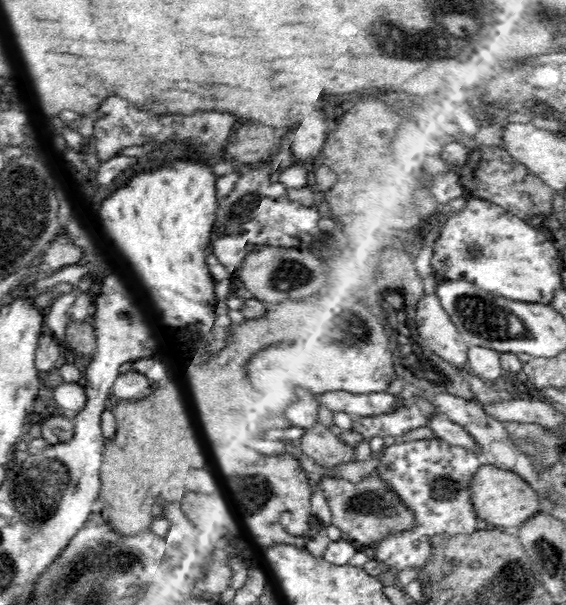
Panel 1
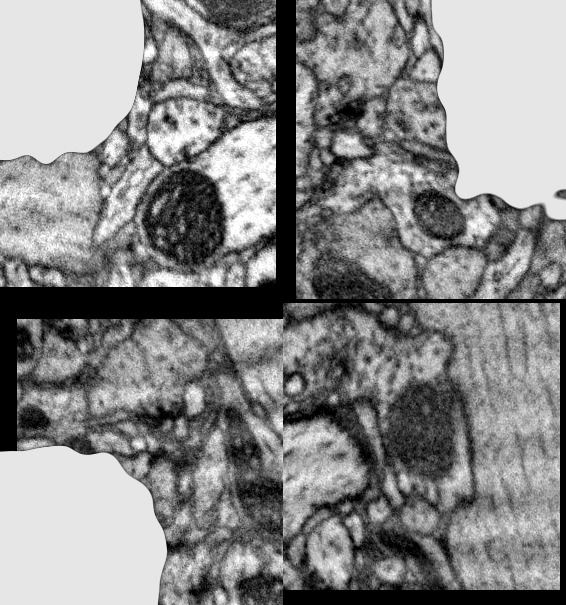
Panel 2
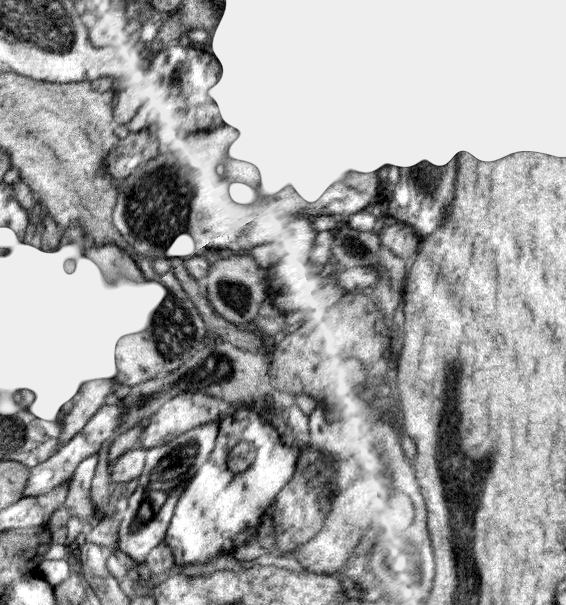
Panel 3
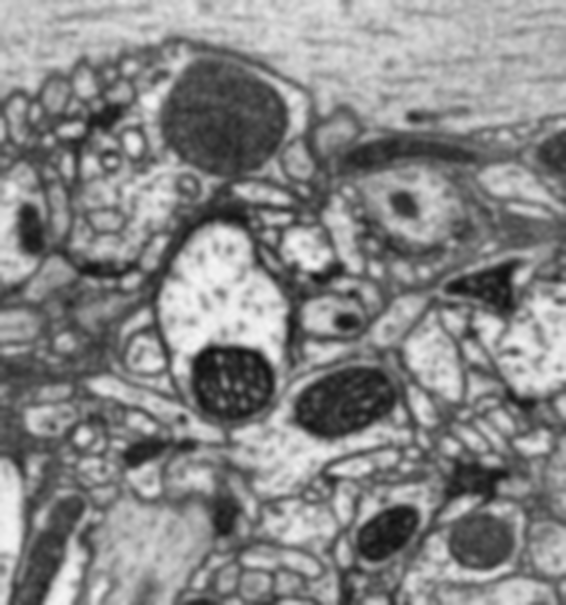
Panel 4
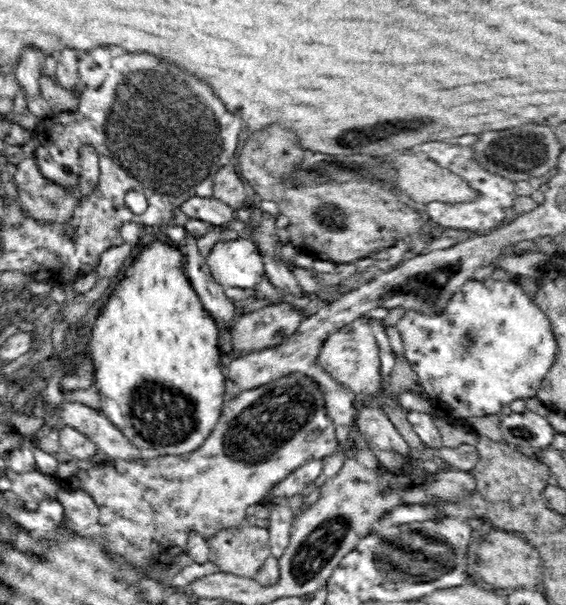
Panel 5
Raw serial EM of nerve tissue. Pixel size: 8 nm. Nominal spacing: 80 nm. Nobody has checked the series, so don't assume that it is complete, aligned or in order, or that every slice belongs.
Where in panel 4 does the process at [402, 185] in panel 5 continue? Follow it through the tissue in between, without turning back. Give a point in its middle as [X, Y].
[510, 182]

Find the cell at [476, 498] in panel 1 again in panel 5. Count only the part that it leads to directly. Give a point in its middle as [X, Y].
[508, 561]

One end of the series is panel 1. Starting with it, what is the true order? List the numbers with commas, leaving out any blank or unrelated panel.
1, 3, 2, 4, 5

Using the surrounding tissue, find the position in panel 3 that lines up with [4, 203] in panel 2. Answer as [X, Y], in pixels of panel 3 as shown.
[16, 115]

